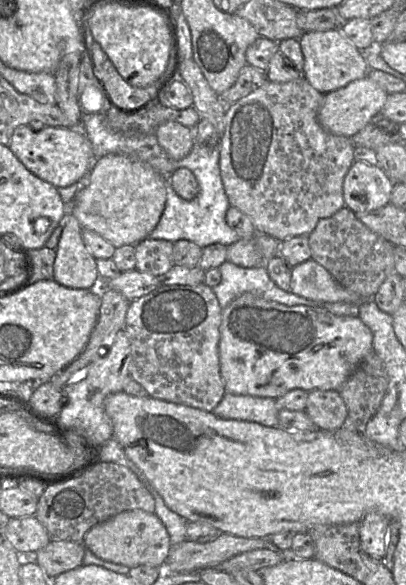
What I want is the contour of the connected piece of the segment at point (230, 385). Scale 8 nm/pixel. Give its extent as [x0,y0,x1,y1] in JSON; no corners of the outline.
[218,293,374,399]

